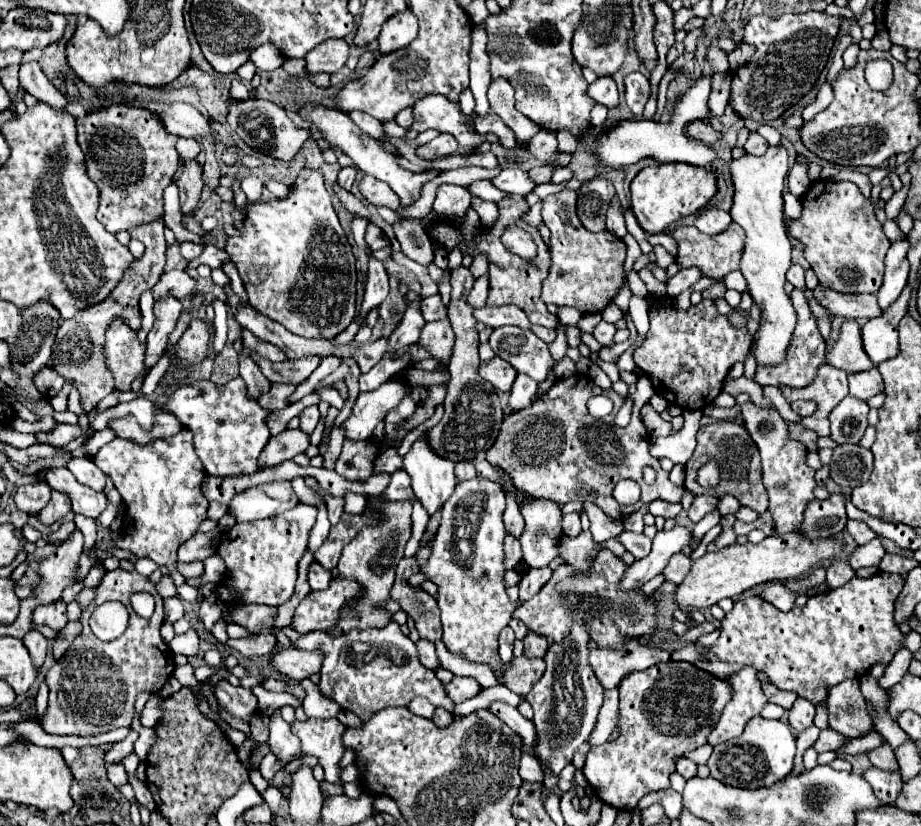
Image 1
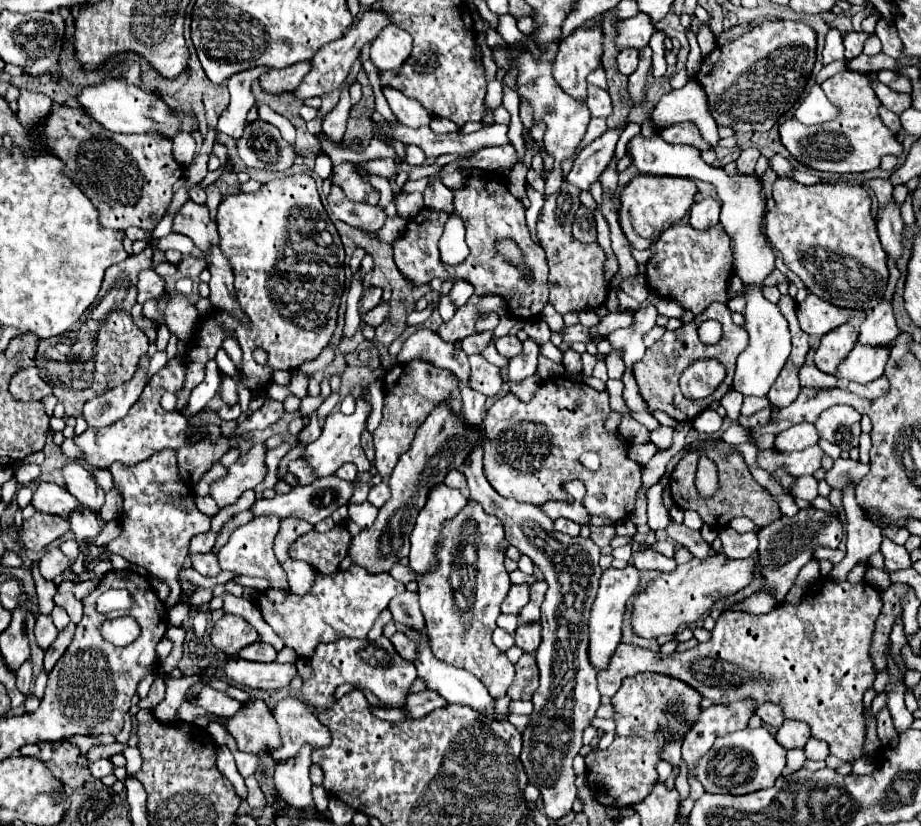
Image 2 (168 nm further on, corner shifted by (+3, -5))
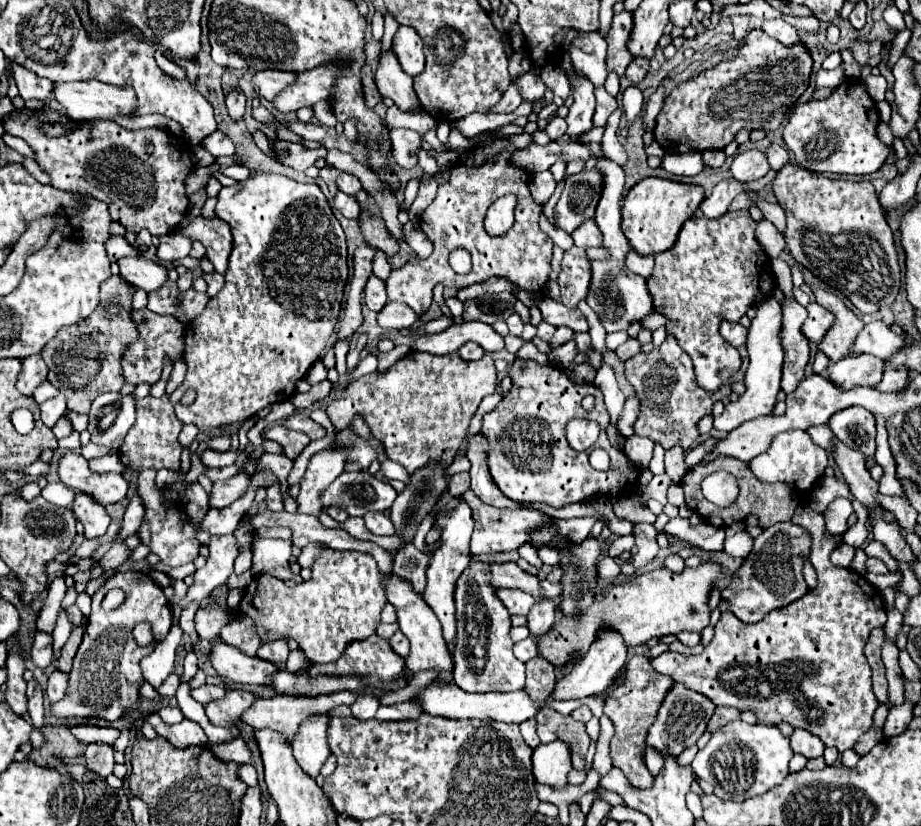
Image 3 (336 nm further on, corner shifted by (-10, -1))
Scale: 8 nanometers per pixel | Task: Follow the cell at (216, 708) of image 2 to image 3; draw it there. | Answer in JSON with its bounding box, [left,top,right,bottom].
[192,685,224,705]

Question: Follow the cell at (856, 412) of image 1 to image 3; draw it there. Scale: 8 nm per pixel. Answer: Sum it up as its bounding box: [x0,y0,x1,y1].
[828,407,876,457]

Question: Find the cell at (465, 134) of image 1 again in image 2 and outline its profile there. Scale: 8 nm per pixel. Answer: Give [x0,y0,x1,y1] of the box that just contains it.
[383,87,433,127]

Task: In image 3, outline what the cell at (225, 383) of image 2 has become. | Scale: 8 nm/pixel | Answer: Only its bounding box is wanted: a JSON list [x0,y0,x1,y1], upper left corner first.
[170,173,348,433]

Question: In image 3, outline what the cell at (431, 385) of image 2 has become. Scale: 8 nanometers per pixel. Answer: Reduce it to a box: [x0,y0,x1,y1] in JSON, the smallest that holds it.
[326,351,498,473]

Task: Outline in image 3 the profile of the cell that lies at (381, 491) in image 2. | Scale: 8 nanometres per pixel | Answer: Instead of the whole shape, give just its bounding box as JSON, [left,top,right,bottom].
[322,471,396,515]

